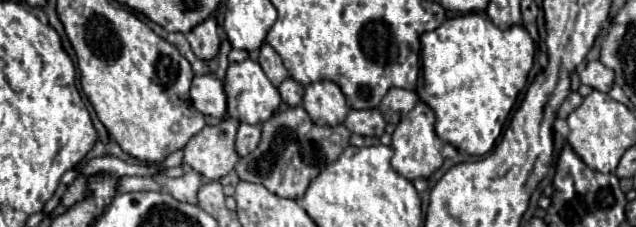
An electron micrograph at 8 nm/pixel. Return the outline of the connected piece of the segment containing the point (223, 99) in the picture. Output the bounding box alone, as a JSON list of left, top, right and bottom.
[190,75,228,119]

